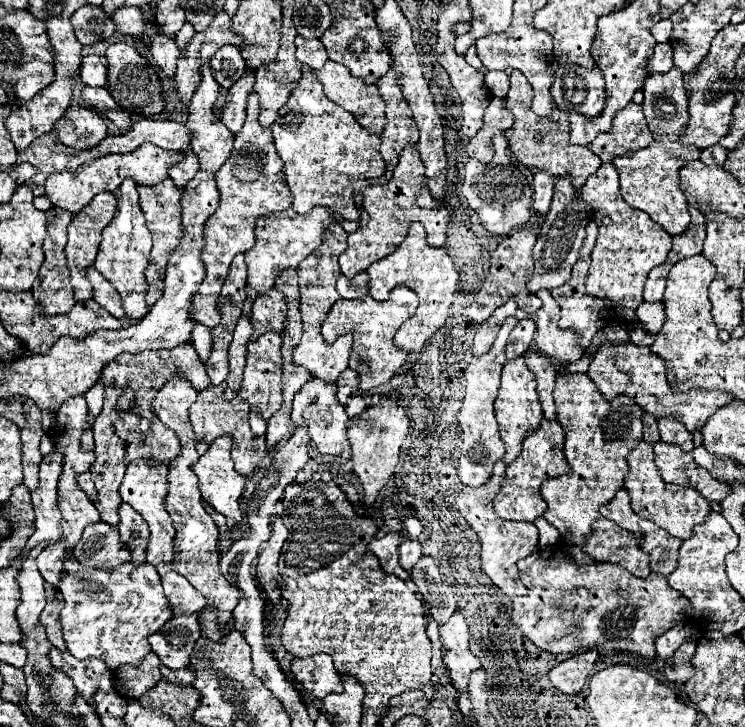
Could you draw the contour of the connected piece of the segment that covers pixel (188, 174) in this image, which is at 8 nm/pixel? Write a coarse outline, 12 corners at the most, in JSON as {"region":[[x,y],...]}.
{"region":[[191,148],[183,160],[169,168],[169,178],[179,188],[197,174],[199,158]]}

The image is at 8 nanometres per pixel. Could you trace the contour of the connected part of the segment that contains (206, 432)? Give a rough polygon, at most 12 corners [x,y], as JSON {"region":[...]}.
{"region":[[226,383],[201,390],[189,408],[197,440],[233,440],[235,470],[249,476],[269,450],[249,428],[249,404],[223,400]]}

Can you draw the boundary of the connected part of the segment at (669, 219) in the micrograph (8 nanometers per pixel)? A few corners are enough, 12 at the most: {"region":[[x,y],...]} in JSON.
{"region":[[683,72],[645,80],[653,142],[615,158],[623,200],[671,236],[691,224],[677,172],[689,122]]}

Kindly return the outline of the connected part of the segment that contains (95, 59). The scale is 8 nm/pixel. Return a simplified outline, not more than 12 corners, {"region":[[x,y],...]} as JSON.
{"region":[[97,54],[83,56],[85,86],[107,86],[107,66]]}

